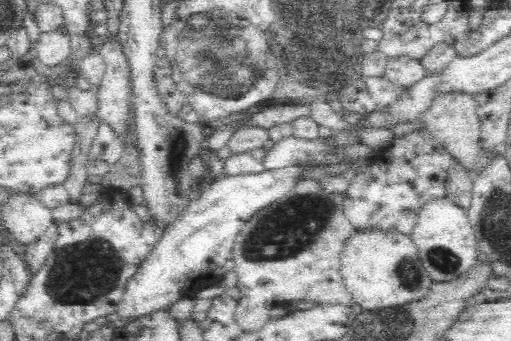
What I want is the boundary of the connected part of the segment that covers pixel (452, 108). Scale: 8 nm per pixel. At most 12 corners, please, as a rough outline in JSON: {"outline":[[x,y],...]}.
{"outline":[[436,92],[419,128],[461,160],[478,157],[475,95]]}

